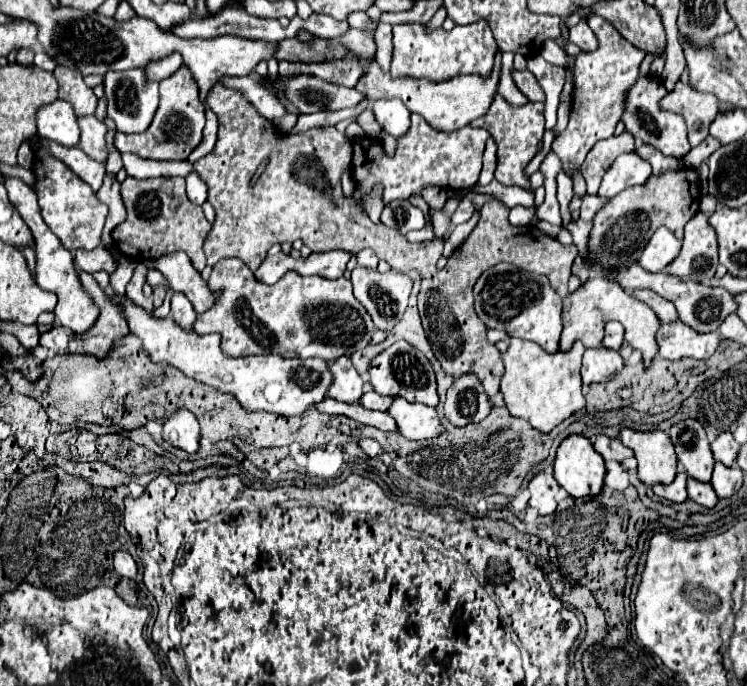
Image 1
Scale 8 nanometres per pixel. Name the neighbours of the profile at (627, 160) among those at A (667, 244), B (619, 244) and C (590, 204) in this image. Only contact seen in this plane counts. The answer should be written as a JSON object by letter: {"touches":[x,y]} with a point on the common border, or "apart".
{"A":"apart","B":{"touches":[630,187]},"C":{"touches":[602,197]}}

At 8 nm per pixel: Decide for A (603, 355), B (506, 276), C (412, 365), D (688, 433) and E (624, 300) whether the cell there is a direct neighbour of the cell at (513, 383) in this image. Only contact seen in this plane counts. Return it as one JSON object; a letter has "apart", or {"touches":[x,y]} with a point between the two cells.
{"A":{"touches":[580,369]},"B":{"touches":[536,343]},"C":"apart","D":"apart","E":{"touches":[572,346]}}

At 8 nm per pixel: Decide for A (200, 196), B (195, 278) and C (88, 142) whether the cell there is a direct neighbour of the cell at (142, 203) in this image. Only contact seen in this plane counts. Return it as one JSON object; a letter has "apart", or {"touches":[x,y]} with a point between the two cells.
{"A":{"touches":[188,196]},"B":{"touches":[175,251]},"C":"apart"}

